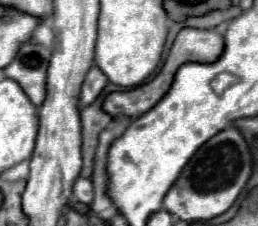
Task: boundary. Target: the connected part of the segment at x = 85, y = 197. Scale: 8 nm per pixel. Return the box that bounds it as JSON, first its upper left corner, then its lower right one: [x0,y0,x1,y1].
[74,177,94,203]

